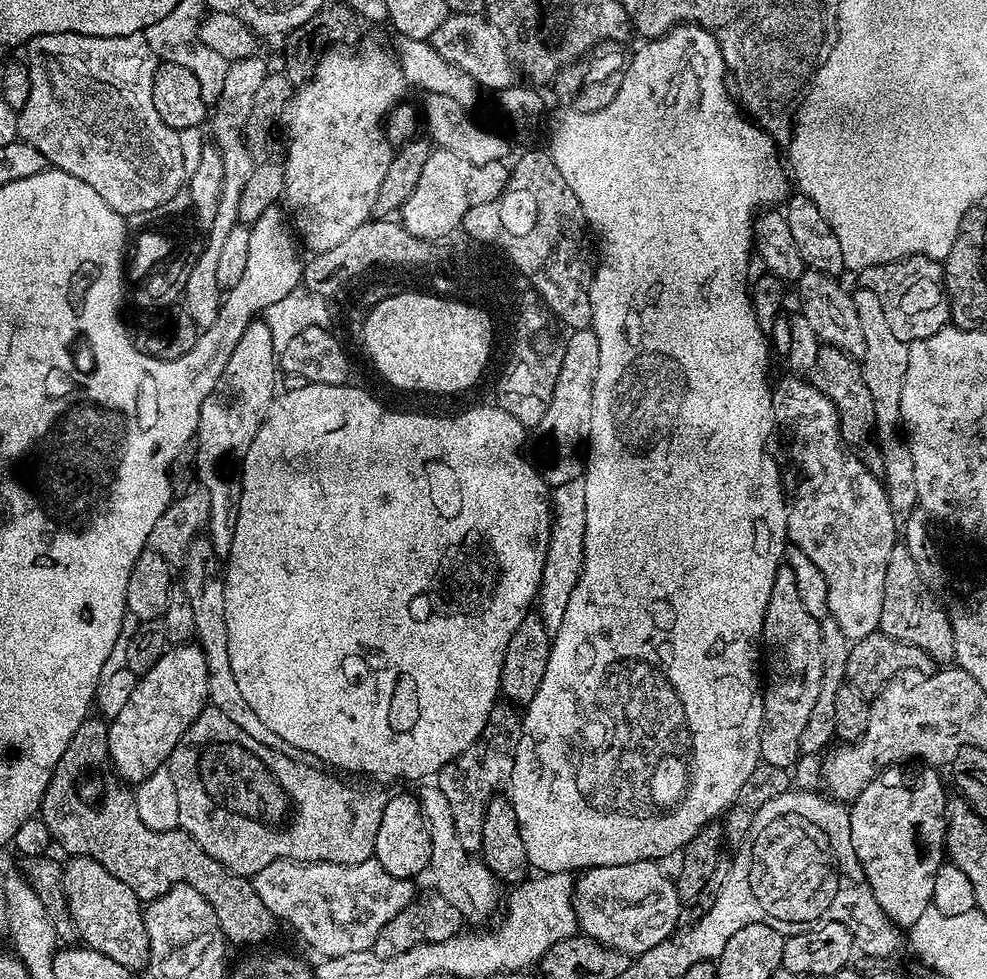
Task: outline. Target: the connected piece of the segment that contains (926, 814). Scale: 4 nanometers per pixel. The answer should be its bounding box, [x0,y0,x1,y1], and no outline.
[848,762,949,930]

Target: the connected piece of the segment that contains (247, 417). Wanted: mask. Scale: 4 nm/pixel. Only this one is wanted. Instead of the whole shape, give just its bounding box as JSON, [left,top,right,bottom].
[194,319,278,558]

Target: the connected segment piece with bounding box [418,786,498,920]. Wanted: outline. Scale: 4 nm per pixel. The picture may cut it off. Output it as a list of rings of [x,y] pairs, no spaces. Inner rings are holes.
[[[435,786],[424,788],[418,792],[420,809],[424,815],[424,821],[428,823],[428,829],[432,835],[432,863],[430,865],[430,877],[434,883],[435,891],[450,906],[454,906],[460,912],[461,917],[472,920],[484,920],[496,908],[496,884],[498,877],[483,859],[477,858],[473,853],[467,852],[458,842],[458,834],[454,830],[454,818],[450,814],[450,802],[446,802],[446,794]]]

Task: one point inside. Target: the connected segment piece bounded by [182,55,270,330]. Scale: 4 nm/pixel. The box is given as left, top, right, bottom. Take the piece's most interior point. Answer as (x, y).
(202, 296)

